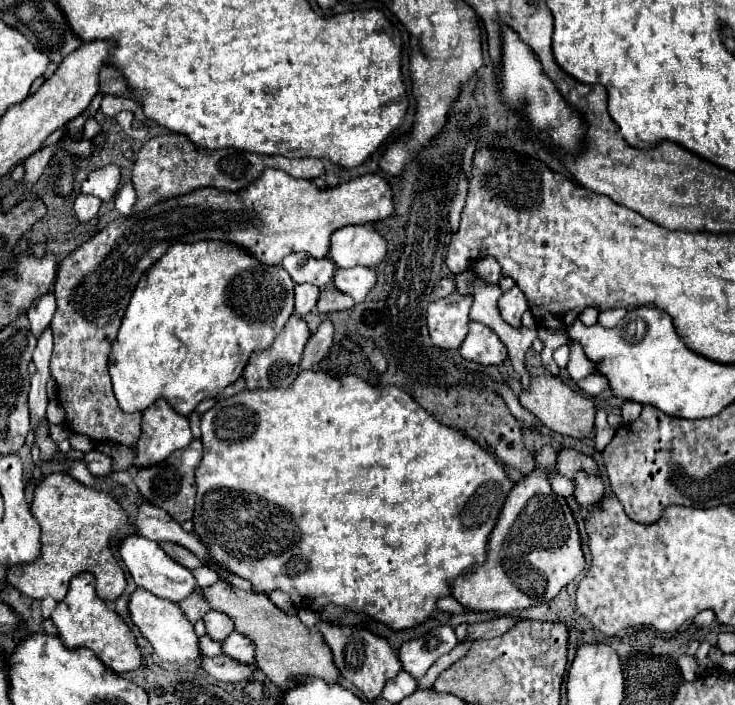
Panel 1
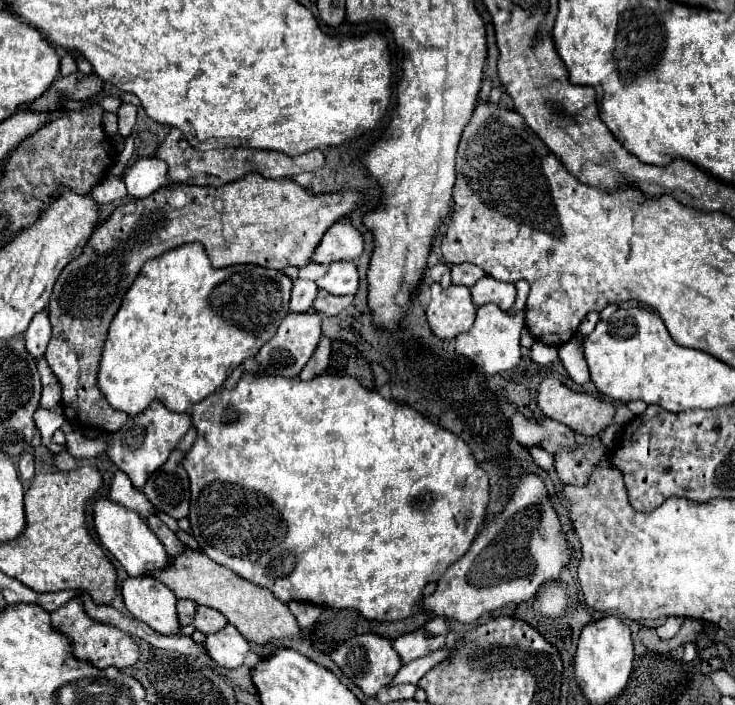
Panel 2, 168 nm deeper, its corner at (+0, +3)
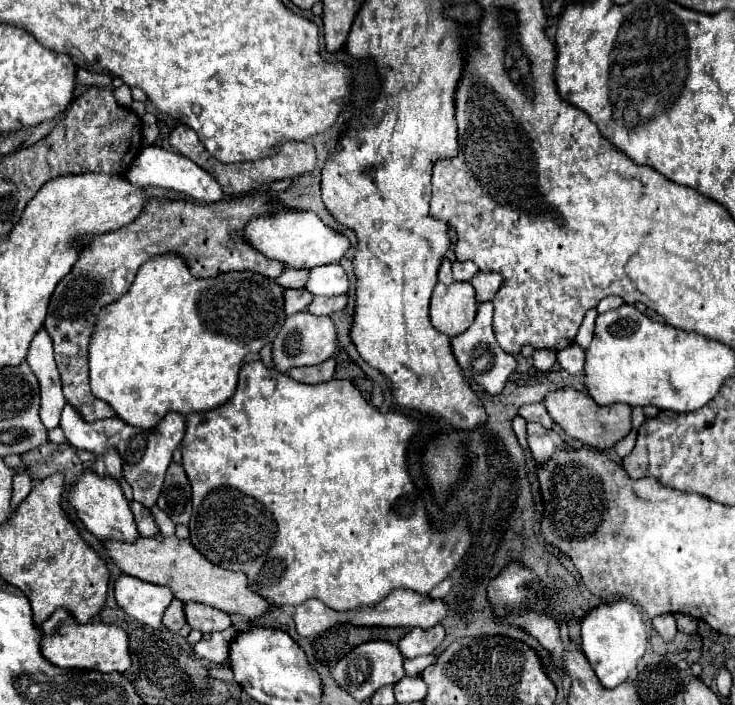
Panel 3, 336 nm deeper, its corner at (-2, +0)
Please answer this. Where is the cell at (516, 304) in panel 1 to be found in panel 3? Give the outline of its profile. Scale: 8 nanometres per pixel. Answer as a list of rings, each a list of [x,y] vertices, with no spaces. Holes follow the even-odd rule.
[[[477,272],[471,280],[473,288],[477,290],[477,302],[487,302],[487,300],[493,300],[495,294],[499,292],[501,288],[501,274],[495,274],[495,272]]]

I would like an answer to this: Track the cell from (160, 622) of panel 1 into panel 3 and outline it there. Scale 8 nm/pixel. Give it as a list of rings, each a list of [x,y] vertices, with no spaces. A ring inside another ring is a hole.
[[[121,574],[115,580],[115,600],[119,608],[131,618],[151,628],[159,628],[165,608],[173,600],[173,592],[165,586],[149,584],[133,576]]]

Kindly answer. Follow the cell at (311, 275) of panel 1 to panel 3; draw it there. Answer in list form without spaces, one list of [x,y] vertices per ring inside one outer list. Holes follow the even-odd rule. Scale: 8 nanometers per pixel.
[[[285,268],[281,272],[281,276],[275,278],[275,282],[281,288],[303,288],[305,280],[307,280],[307,272],[309,270],[295,270],[295,268]]]

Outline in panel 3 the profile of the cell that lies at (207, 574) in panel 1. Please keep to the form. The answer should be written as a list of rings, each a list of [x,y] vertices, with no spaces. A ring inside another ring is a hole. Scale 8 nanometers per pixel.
[[[157,505],[151,508],[151,513],[162,535],[171,536],[175,534],[176,525],[168,514],[160,510]]]

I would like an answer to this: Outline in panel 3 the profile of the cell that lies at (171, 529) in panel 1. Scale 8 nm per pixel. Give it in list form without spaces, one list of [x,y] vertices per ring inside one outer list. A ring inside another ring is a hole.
[[[115,448],[97,454],[97,456],[95,456],[93,470],[95,470],[97,474],[101,474],[101,476],[103,476],[103,474],[109,474],[109,476],[113,476],[113,478],[119,480],[119,478],[123,476],[123,470],[121,470],[121,458],[119,458],[119,454],[115,452]]]

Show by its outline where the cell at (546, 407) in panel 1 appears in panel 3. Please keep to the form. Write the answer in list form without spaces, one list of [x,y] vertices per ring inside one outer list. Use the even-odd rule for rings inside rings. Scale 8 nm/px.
[[[563,388],[549,392],[545,396],[545,408],[549,416],[575,440],[581,440],[585,446],[597,450],[609,450],[619,440],[623,440],[631,432],[631,406],[629,404],[611,404],[599,406],[587,394],[577,392],[573,388]]]

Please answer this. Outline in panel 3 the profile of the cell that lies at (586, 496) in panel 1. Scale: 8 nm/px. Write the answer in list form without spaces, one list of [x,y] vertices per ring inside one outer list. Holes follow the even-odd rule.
[[[537,422],[527,424],[527,444],[535,462],[539,464],[547,462],[555,450],[565,446],[565,442],[559,438],[555,430],[547,430]]]

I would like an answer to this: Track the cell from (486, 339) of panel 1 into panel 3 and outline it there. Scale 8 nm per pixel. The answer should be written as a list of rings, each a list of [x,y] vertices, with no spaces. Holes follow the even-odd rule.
[[[483,302],[479,304],[479,310],[477,310],[477,318],[475,322],[467,328],[467,332],[451,338],[451,350],[455,354],[455,360],[457,364],[461,366],[465,378],[473,378],[479,386],[483,386],[489,394],[499,394],[509,378],[509,374],[515,370],[517,362],[511,354],[507,354],[495,340],[495,334],[493,334],[493,304],[491,302]]]

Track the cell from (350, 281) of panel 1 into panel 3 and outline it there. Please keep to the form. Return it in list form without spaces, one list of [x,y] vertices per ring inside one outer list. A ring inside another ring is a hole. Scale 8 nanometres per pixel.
[[[339,264],[317,266],[309,270],[309,280],[305,288],[313,296],[339,296],[345,294],[349,286],[349,278]]]

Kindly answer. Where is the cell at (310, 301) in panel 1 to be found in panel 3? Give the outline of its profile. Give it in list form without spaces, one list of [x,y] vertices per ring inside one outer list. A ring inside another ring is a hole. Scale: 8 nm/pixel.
[[[299,288],[299,290],[283,290],[283,300],[285,300],[285,314],[297,314],[301,310],[307,310],[307,306],[311,304],[313,296],[305,290],[305,288]]]

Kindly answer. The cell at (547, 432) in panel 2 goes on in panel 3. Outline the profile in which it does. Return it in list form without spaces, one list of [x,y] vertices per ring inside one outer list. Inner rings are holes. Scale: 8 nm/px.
[[[525,404],[519,408],[519,416],[523,416],[527,422],[539,422],[545,428],[553,428],[553,420],[543,404]]]

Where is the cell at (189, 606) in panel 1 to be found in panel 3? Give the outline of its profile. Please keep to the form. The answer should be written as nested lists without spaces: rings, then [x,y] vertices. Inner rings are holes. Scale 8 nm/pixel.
[[[173,600],[173,602],[169,604],[169,608],[165,610],[163,626],[169,628],[171,632],[179,632],[185,622],[187,622],[187,620],[185,620],[185,612],[183,612],[183,608],[181,608],[181,602],[179,602],[179,600]]]

